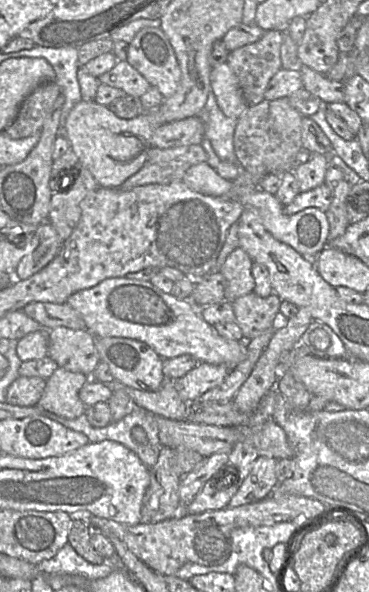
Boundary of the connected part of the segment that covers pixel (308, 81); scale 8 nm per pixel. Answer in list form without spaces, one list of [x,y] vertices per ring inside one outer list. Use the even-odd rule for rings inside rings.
[[[300,66],[299,72],[303,88],[318,97],[324,104],[344,103],[343,82],[333,81],[306,66]]]

